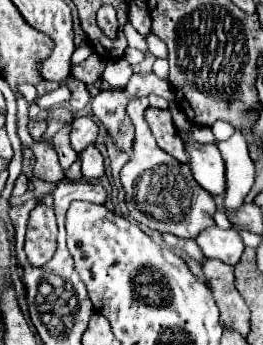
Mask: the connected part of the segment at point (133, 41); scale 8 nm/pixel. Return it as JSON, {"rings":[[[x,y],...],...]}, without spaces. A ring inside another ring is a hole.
{"rings":[[[129,19],[124,26],[123,32],[125,34],[129,47],[139,49],[143,52],[147,51],[148,47],[145,39],[135,30],[135,28],[131,25]]]}

